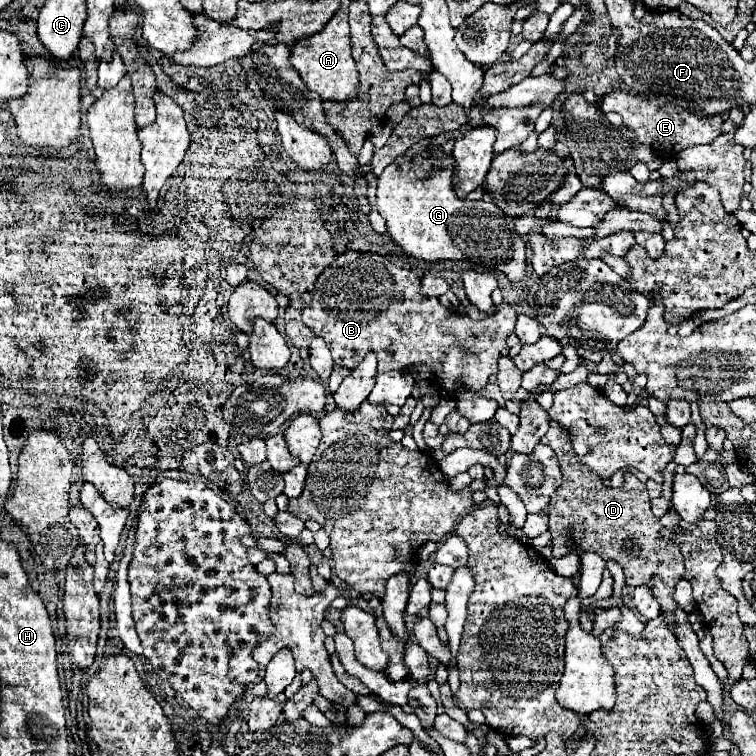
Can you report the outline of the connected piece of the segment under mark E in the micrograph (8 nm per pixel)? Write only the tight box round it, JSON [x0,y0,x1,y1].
[599,91,723,159]

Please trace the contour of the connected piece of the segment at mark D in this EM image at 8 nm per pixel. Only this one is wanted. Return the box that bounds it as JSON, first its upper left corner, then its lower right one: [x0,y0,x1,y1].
[541,421,683,629]

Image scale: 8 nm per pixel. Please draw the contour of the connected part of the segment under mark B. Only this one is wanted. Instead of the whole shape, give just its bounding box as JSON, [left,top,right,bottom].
[301,201,517,425]

